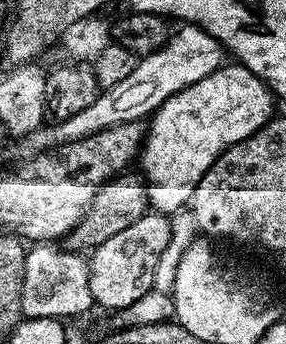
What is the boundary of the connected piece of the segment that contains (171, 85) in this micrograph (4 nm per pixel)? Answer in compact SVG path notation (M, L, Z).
M185 23L180 28L178 33L177 30L170 32L169 41L159 47L159 51L140 58L135 71L131 71L127 79L122 79L115 87L101 90L91 107L79 111L79 115L73 115L66 121L42 124L40 129L30 133L20 142L22 158L28 159L52 149L55 145L65 145L68 141L78 141L87 135L95 135L119 123L148 118L157 112L164 101L171 99L171 95L183 91L183 87L191 87L191 83L199 83L199 79L207 79L207 75L220 69L227 57L221 44L198 25Z

